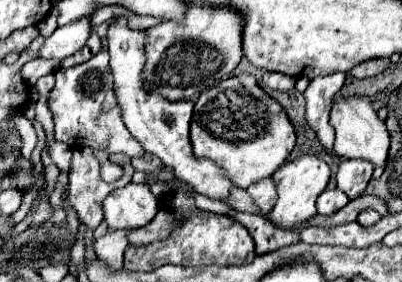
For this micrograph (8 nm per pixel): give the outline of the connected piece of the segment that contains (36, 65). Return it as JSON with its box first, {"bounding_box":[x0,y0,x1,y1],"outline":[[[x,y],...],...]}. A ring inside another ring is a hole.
{"bounding_box":[21,58,59,86],"outline":[[[35,58],[35,60],[27,62],[21,68],[21,74],[23,74],[23,80],[27,80],[29,86],[33,86],[41,76],[55,72],[57,68],[59,68],[59,62],[57,60],[41,60],[41,58]]]}

